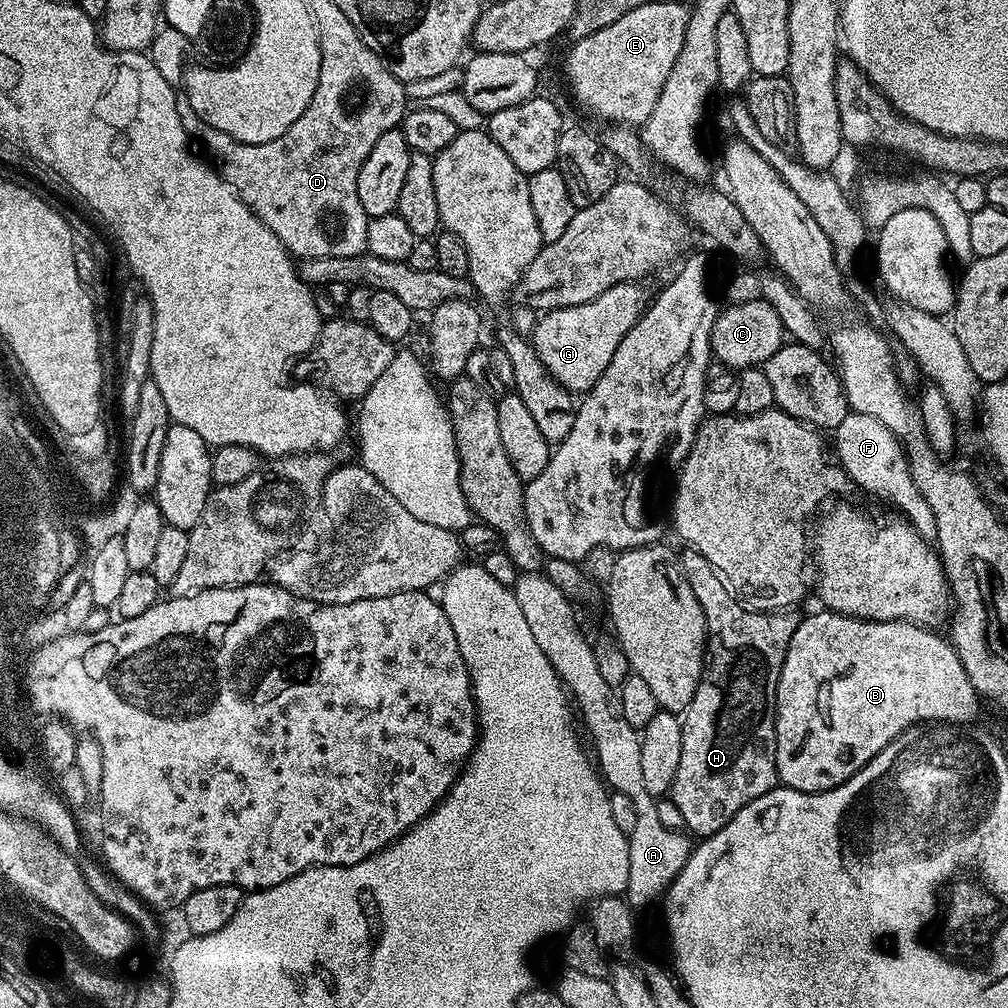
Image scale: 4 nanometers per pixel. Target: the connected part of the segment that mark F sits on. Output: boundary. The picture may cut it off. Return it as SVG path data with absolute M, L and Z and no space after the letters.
M849 411L846 418L839 423L833 433L836 448L835 459L849 481L866 492L892 500L897 511L911 522L923 540L934 542L937 538L937 522L925 498L914 486L910 477L908 460L904 456L903 447L895 434L886 429L882 422L866 414Z

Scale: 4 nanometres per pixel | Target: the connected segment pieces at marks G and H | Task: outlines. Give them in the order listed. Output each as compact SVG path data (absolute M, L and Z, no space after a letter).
M625 282L610 286L606 294L598 294L590 302L582 302L582 306L566 306L555 308L553 312L543 313L537 319L530 337L530 343L542 358L542 366L554 377L567 392L583 394L589 392L602 378L602 370L610 366L610 358L614 358L614 350L618 350L618 342L626 338L626 334L638 322L650 303L650 292L640 282Z
M684 550L684 553L679 553L678 559L681 572L705 616L707 641L700 681L693 700L682 713L682 758L678 761L678 774L674 774L670 801L684 819L683 827L693 837L703 838L722 830L722 826L726 826L726 822L742 810L742 806L754 802L754 798L762 798L762 794L777 787L776 687L790 638L794 638L794 630L798 630L801 617L795 616L792 610L749 612L733 598L720 575L713 570L710 562L706 562L706 558L702 558L702 554Z

